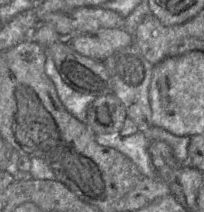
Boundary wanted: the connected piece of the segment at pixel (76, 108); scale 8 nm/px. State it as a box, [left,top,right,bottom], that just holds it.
[45,56,96,124]

